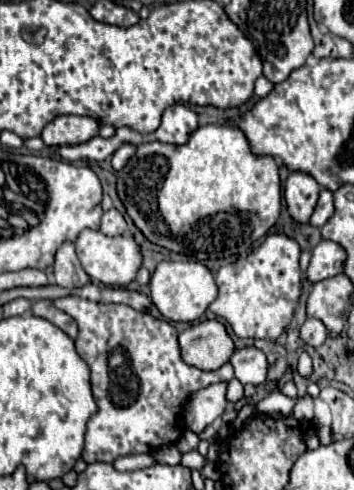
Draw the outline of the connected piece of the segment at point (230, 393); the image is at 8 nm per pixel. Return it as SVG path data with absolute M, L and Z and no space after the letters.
M232 379L230 383L228 383L228 391L226 391L226 399L230 401L230 403L236 403L238 399L242 399L244 397L244 389L242 389L242 383L238 381L238 379Z

